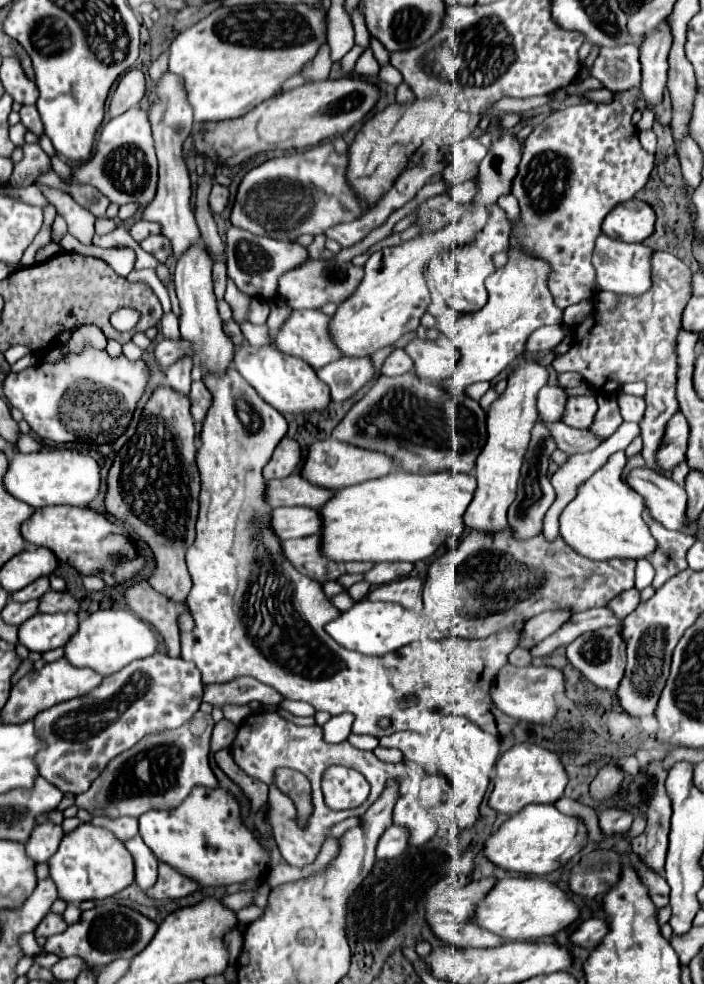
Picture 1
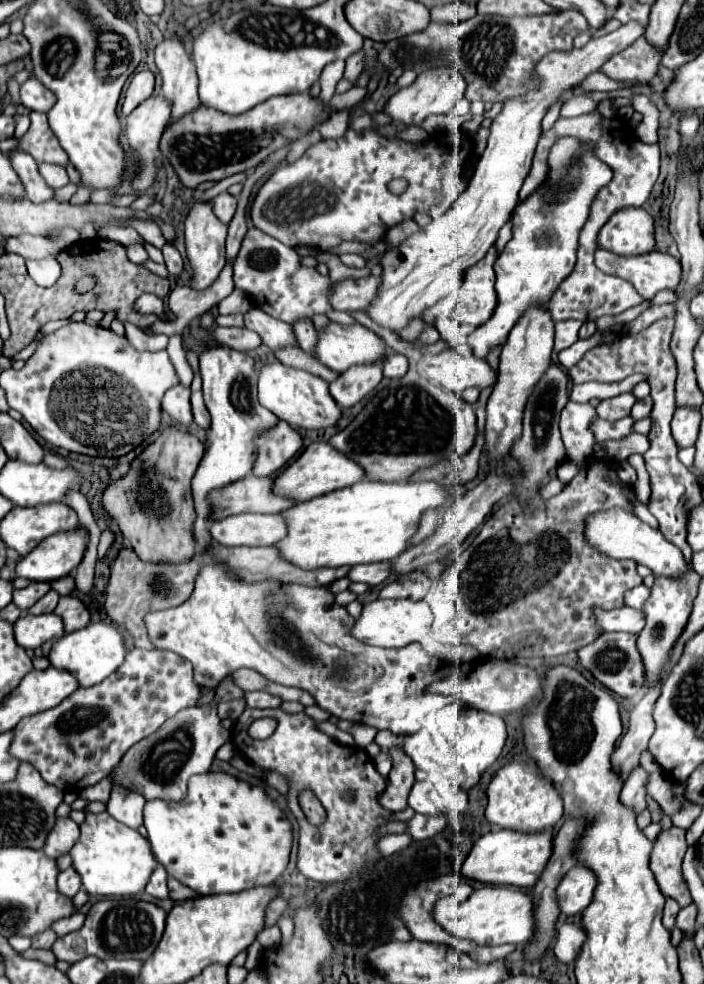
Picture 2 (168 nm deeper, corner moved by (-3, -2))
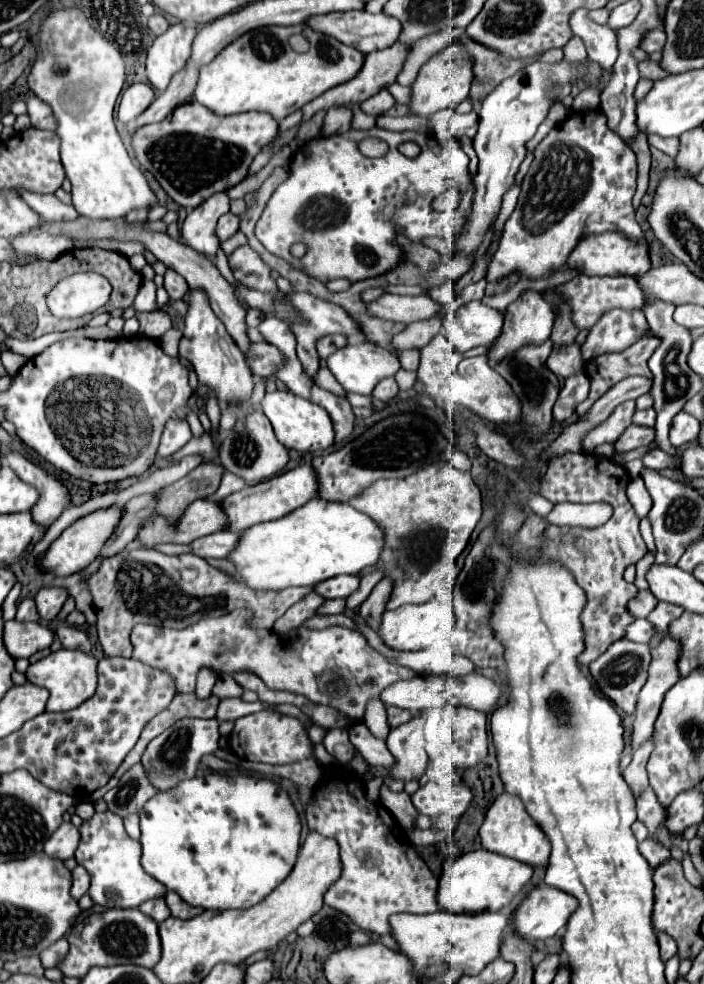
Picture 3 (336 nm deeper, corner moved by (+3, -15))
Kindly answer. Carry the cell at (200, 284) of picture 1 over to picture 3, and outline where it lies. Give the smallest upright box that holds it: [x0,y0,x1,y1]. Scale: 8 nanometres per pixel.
[181,192,231,256]

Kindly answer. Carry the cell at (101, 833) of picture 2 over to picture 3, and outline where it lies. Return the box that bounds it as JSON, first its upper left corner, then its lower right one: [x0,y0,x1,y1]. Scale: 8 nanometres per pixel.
[75,812,167,908]

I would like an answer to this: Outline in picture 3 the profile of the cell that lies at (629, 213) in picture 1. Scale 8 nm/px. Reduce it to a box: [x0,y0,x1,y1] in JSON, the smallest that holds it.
[567,232,649,276]

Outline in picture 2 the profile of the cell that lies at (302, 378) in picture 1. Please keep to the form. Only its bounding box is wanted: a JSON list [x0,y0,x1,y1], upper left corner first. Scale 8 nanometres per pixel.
[259,361,341,429]

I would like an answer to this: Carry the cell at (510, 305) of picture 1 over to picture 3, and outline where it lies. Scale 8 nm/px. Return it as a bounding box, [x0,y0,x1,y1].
[487,108,647,284]

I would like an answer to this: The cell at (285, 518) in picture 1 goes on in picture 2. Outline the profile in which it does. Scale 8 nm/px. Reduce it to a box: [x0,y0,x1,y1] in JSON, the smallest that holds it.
[211,513,287,547]

